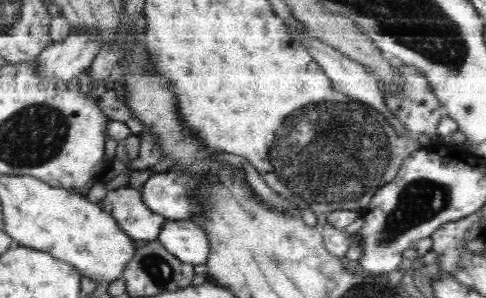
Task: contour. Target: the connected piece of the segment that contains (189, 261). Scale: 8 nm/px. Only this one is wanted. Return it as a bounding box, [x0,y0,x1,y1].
[156,219,210,266]

